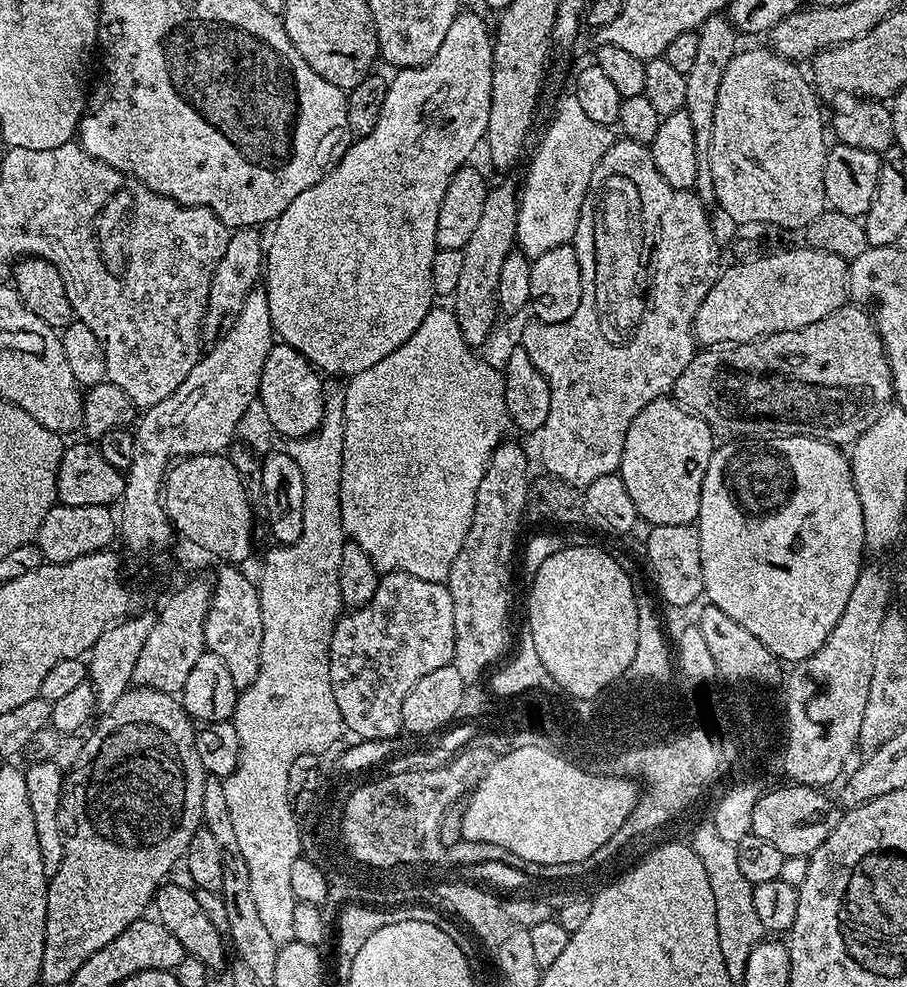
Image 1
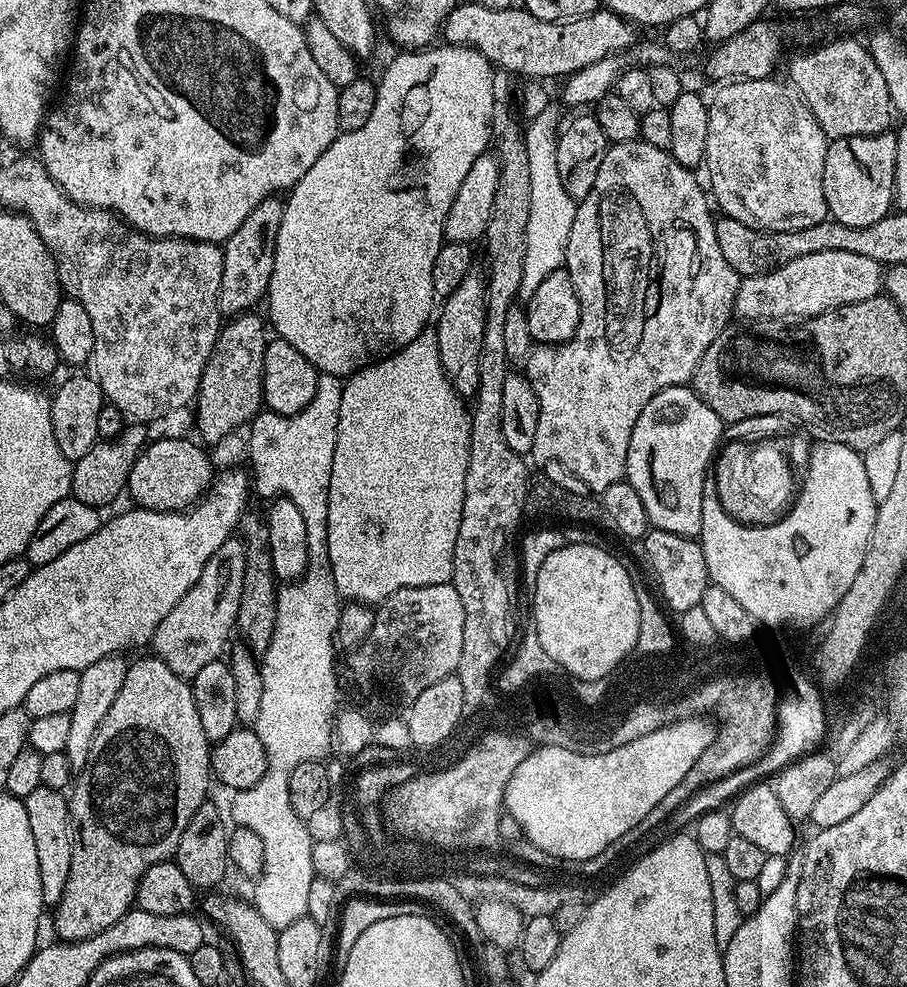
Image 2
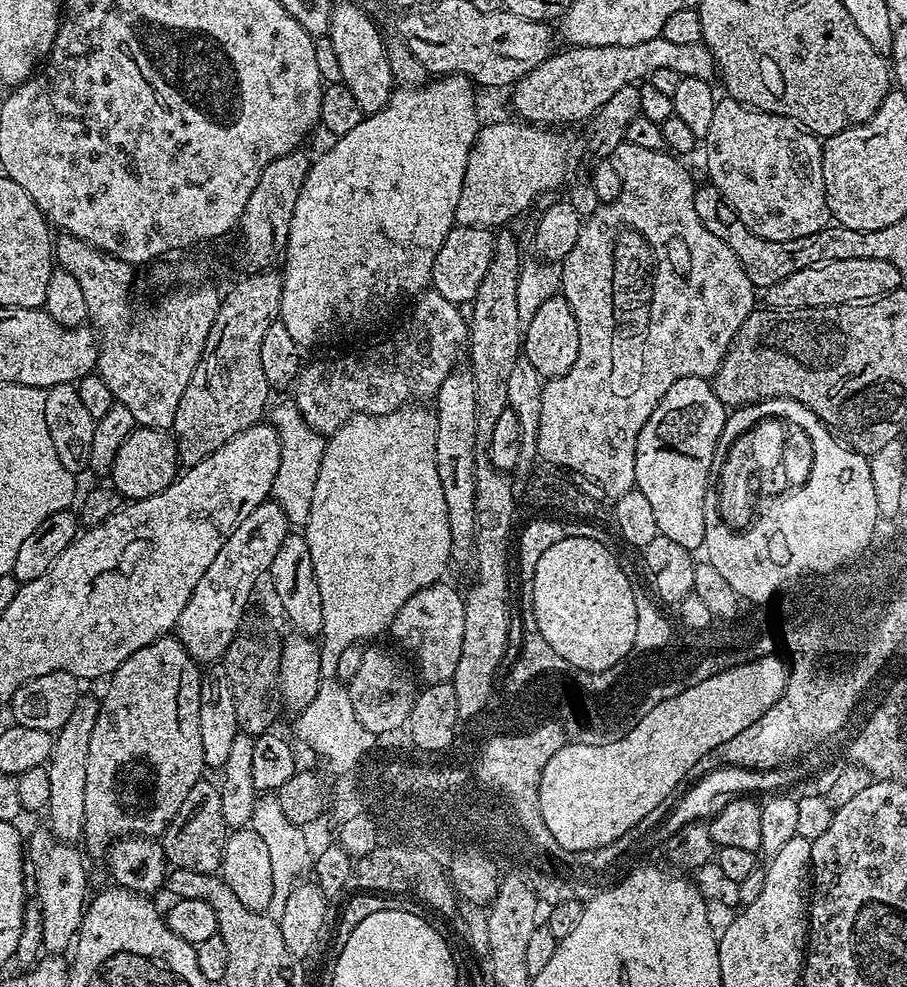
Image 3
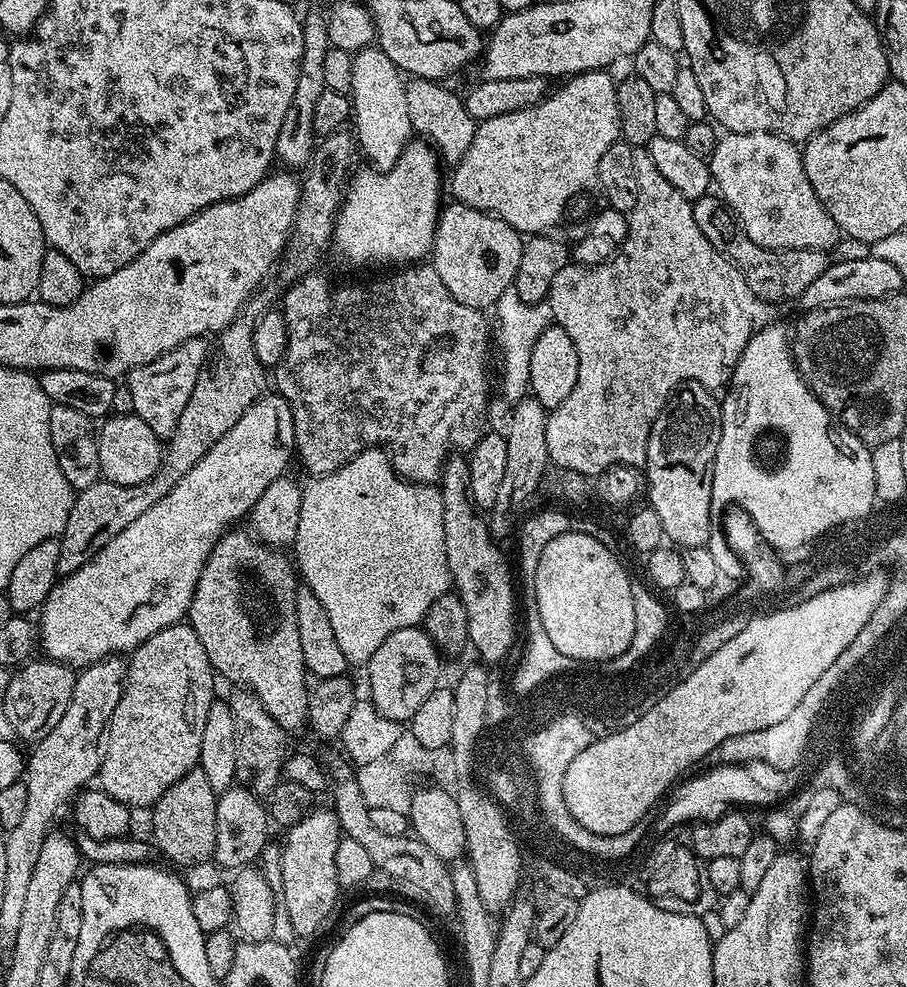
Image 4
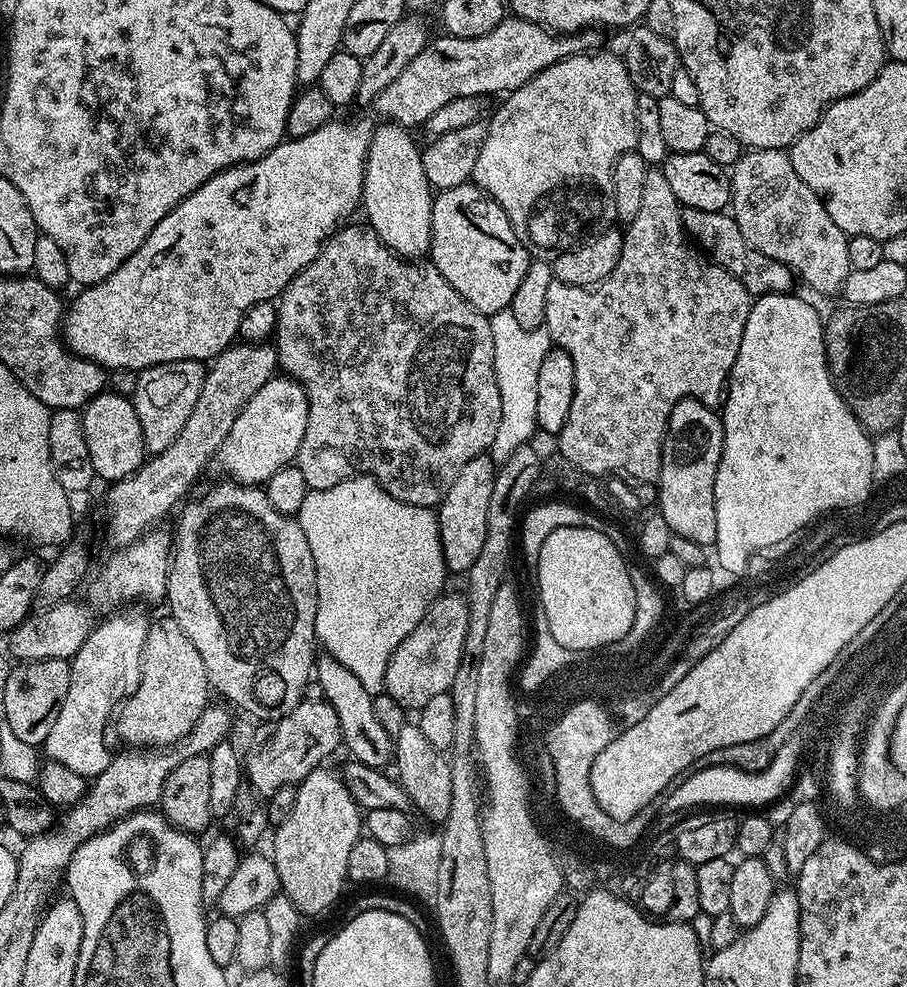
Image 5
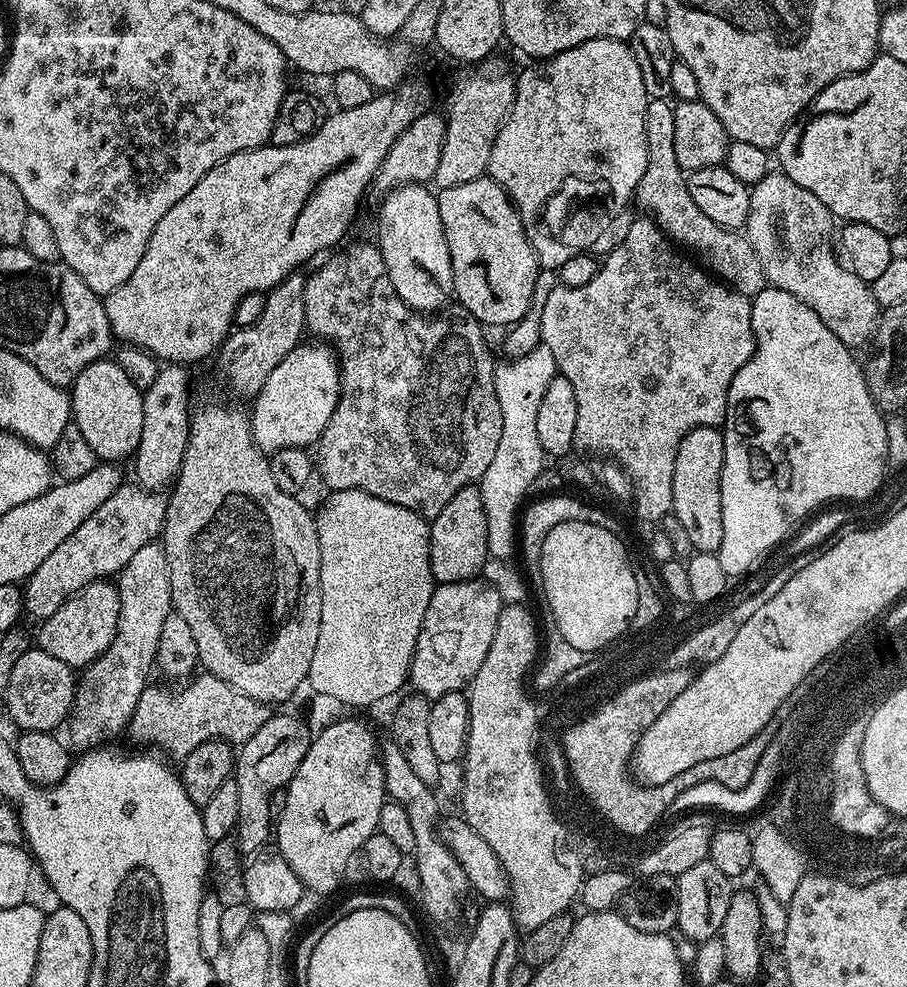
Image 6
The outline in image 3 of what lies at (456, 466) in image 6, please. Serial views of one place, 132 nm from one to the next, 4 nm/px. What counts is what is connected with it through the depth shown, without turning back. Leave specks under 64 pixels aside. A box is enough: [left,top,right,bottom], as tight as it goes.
[294,290,470,438]

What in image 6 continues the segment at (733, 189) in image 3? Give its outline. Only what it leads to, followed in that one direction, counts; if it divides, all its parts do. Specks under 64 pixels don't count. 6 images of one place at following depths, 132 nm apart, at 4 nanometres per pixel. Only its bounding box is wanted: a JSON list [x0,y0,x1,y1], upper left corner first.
[746,170,881,350]

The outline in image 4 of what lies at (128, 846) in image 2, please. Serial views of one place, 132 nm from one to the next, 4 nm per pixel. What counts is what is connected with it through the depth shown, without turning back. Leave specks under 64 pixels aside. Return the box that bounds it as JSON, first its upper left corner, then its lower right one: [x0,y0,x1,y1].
[98,622,217,810]

